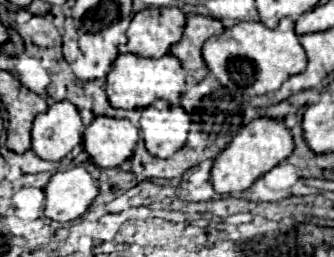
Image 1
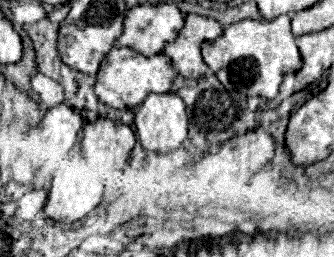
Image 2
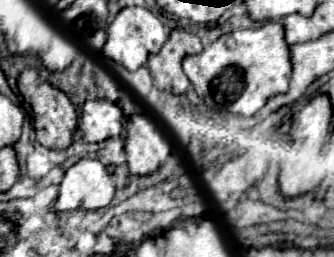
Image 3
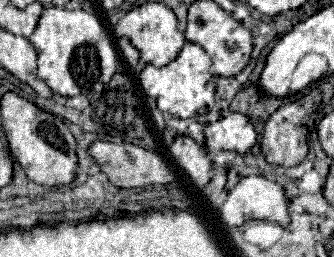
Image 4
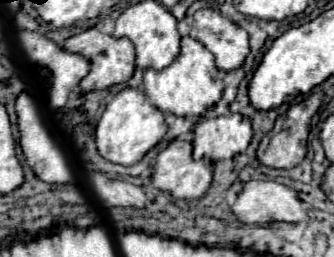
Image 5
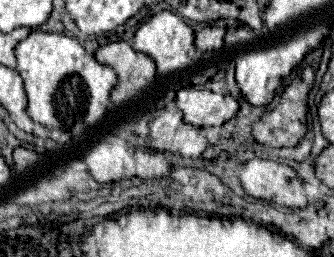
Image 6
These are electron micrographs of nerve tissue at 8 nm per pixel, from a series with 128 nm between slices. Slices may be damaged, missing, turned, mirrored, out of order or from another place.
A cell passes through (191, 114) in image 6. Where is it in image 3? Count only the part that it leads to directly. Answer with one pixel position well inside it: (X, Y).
(101, 120)

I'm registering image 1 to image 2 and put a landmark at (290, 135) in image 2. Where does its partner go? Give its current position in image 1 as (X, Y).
(299, 136)

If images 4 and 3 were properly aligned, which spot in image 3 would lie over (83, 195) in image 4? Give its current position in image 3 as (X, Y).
(256, 220)

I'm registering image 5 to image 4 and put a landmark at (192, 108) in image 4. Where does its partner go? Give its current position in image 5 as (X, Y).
(199, 107)

